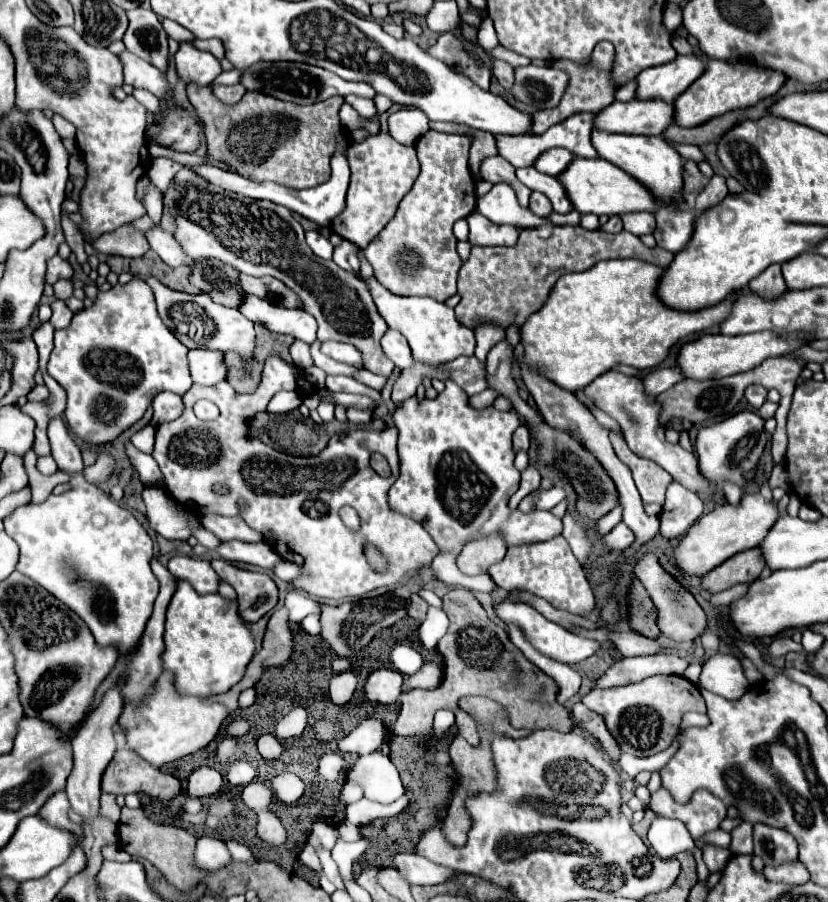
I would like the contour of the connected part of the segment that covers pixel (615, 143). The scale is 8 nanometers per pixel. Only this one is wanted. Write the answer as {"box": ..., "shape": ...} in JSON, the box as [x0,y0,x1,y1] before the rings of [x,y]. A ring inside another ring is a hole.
{"box":[591,130,687,208],"shape":[[[593,130],[591,140],[599,158],[605,158],[607,162],[615,164],[617,168],[623,168],[629,176],[639,180],[651,192],[651,196],[655,196],[655,202],[659,206],[669,208],[687,206],[683,198],[683,156],[661,136],[629,136]]]}

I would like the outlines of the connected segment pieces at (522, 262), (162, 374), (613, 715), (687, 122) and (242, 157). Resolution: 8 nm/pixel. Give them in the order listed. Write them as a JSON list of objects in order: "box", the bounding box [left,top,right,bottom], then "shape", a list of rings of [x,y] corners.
[{"box":[455,226,673,330],"shape":[[[537,226],[537,228],[525,228],[519,236],[519,242],[511,248],[505,246],[473,246],[469,258],[463,262],[459,270],[459,296],[461,302],[455,308],[457,320],[475,330],[477,324],[495,324],[501,328],[509,328],[511,324],[521,326],[529,314],[533,314],[537,308],[543,306],[547,300],[547,294],[551,292],[553,284],[559,276],[569,272],[583,272],[595,266],[601,260],[607,258],[637,258],[655,266],[667,268],[671,264],[673,254],[663,248],[647,248],[635,234],[631,232],[619,232],[619,234],[607,234],[603,230],[585,230],[581,226]]]},{"box":[47,278,191,446],"shape":[[[133,278],[127,284],[117,284],[109,292],[99,292],[91,308],[79,310],[69,328],[55,332],[55,348],[51,352],[47,370],[67,392],[65,420],[69,430],[89,446],[101,446],[117,440],[127,428],[143,418],[153,396],[171,390],[185,394],[191,388],[187,368],[187,348],[171,334],[159,318],[155,298],[145,280]]]},{"box":[581,676,705,758],"shape":[[[651,676],[639,684],[591,690],[581,702],[603,716],[607,730],[615,736],[623,754],[647,758],[667,750],[679,732],[681,718],[685,712],[703,712],[705,702],[695,684],[683,676]]]},{"box":[675,60,785,128],"shape":[[[707,60],[707,70],[703,72],[703,76],[699,76],[699,80],[695,80],[675,100],[675,124],[683,128],[693,128],[725,112],[755,106],[757,102],[773,96],[781,88],[783,82],[785,82],[785,76],[781,72],[761,70],[747,62],[733,64],[733,62],[721,62],[721,60]]]},{"box":[187,84,343,190],"shape":[[[187,84],[187,96],[205,124],[207,156],[227,164],[229,170],[255,182],[269,180],[299,190],[313,188],[329,180],[329,160],[335,150],[335,134],[341,128],[337,116],[343,104],[341,96],[299,106],[275,100],[273,96],[263,96],[261,92],[245,92],[245,98],[239,100],[235,108],[219,104],[211,86],[199,88]]]}]

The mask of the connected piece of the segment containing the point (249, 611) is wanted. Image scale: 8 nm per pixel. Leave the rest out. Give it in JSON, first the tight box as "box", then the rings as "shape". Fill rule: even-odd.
{"box":[211,560,277,622],"shape":[[[211,560],[211,566],[223,582],[231,584],[237,590],[239,616],[245,622],[257,622],[261,616],[275,608],[277,586],[267,574],[241,570],[225,560]]]}

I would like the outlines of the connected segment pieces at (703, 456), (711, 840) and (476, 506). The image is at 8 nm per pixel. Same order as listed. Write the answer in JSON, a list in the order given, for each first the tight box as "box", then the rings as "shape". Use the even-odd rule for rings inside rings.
[{"box":[697,410,767,486],"shape":[[[743,410],[743,412],[737,412],[735,416],[723,420],[723,422],[717,422],[713,426],[707,426],[707,428],[701,428],[697,432],[697,454],[699,454],[699,470],[715,484],[723,482],[723,480],[729,480],[729,482],[735,482],[739,486],[745,486],[745,480],[743,480],[743,472],[749,472],[757,466],[759,458],[761,458],[761,452],[767,444],[767,436],[765,436],[765,428],[763,428],[765,420],[753,412],[753,410]],[[747,436],[757,436],[757,444],[753,446],[753,450],[741,460],[741,462],[733,462],[733,448],[737,446],[737,442],[741,438],[747,438]]]},{"box":[695,830,731,848],"shape":[[[713,830],[713,832],[707,832],[705,836],[701,836],[699,840],[695,840],[695,844],[701,848],[703,844],[715,844],[715,846],[721,846],[721,848],[727,848],[731,844],[731,836],[729,832],[723,832],[723,830]]]},{"box":[389,380,563,592],"shape":[[[451,380],[445,382],[445,390],[435,398],[435,400],[423,400],[421,404],[417,402],[417,398],[409,398],[403,402],[403,408],[397,408],[395,410],[395,426],[399,430],[399,442],[397,442],[397,452],[399,452],[399,478],[397,482],[391,486],[389,490],[389,504],[393,510],[405,514],[405,516],[411,516],[413,520],[417,520],[419,524],[423,524],[423,528],[431,534],[431,538],[435,540],[435,544],[439,546],[439,556],[435,556],[435,560],[431,562],[431,568],[433,572],[439,576],[439,580],[445,585],[449,585],[449,582],[457,582],[463,588],[471,592],[491,592],[495,587],[495,583],[488,574],[481,574],[477,576],[466,576],[457,569],[456,559],[463,549],[463,546],[471,540],[479,540],[479,538],[485,538],[485,536],[491,536],[491,534],[501,534],[503,542],[507,548],[511,546],[519,546],[519,544],[533,544],[533,542],[543,542],[543,540],[551,540],[555,536],[559,536],[563,532],[563,524],[559,518],[555,518],[551,512],[529,512],[529,514],[523,514],[519,510],[511,510],[509,508],[509,498],[517,492],[519,488],[519,474],[517,474],[517,468],[513,466],[513,450],[511,450],[511,436],[515,432],[515,428],[521,424],[519,416],[511,410],[511,412],[497,412],[493,406],[485,408],[485,410],[473,410],[467,402],[467,394]]]}]

